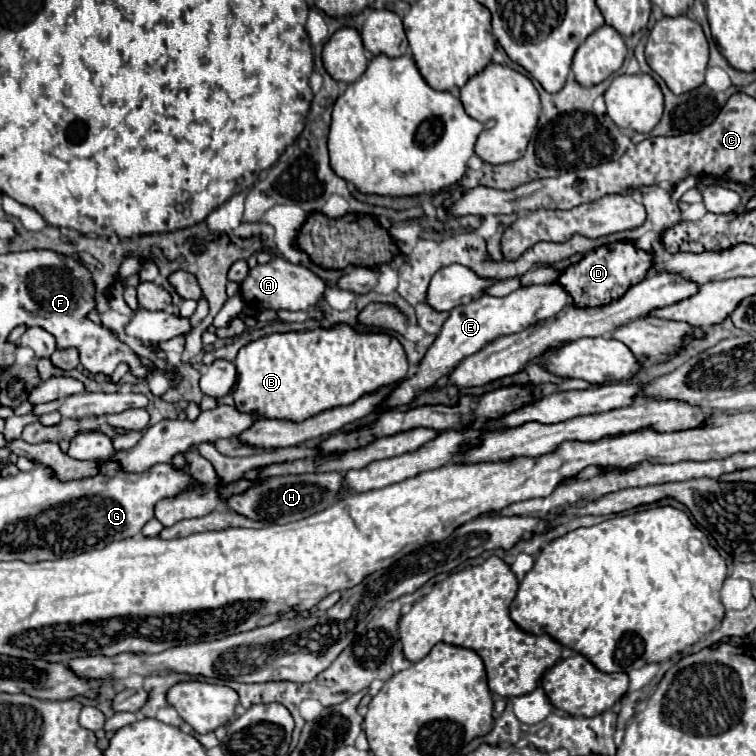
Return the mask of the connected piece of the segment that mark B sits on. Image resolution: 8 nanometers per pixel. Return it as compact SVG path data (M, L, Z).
M344 322L334 324L332 328L314 328L306 332L276 332L262 336L242 346L234 364L238 376L232 396L240 412L256 412L266 418L298 422L334 406L352 404L360 396L408 376L408 360L404 348L394 336L386 332L358 332Z

